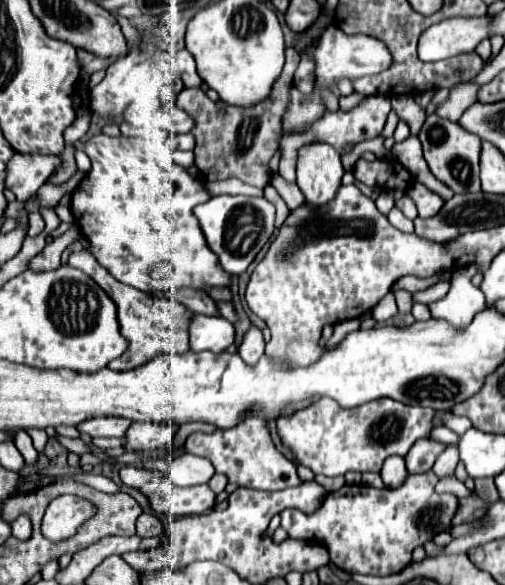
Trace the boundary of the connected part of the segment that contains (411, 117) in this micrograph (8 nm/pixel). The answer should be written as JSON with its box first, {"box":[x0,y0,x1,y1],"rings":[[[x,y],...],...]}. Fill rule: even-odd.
{"box":[392,97,426,135],"rings":[[[392,97],[392,109],[398,113],[400,119],[404,119],[408,123],[412,135],[420,133],[420,127],[424,125],[424,119],[426,119],[426,113],[422,107],[418,107],[414,103],[412,97]]]}

